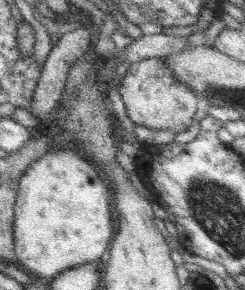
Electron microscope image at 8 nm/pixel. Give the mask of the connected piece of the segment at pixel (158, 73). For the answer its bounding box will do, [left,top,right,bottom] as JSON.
[118,57,201,132]

